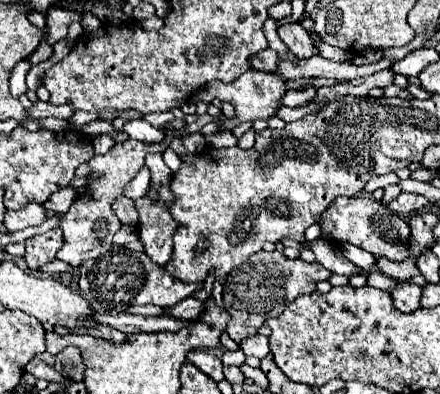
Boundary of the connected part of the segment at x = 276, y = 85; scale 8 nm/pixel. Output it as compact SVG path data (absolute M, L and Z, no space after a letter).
M248 69L244 75L240 75L232 83L224 83L224 81L208 83L206 87L202 87L202 91L196 93L196 101L202 101L202 103L210 103L212 99L230 101L236 107L236 119L222 122L220 131L226 131L226 129L234 129L236 125L240 125L244 121L250 123L254 119L270 119L276 113L276 109L280 105L280 99L284 97L286 91L288 91L286 79L282 79L282 77L274 75L274 73L262 73L262 71Z

